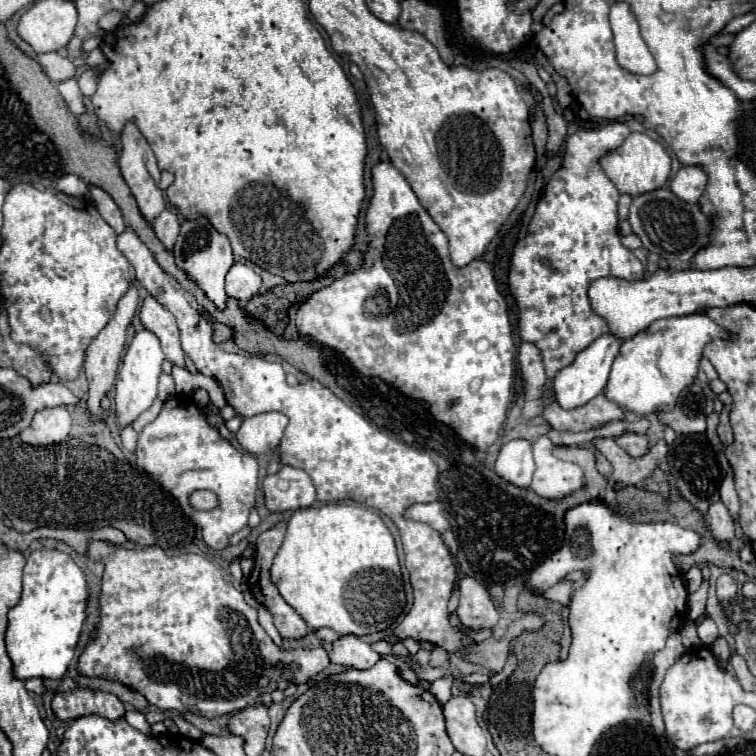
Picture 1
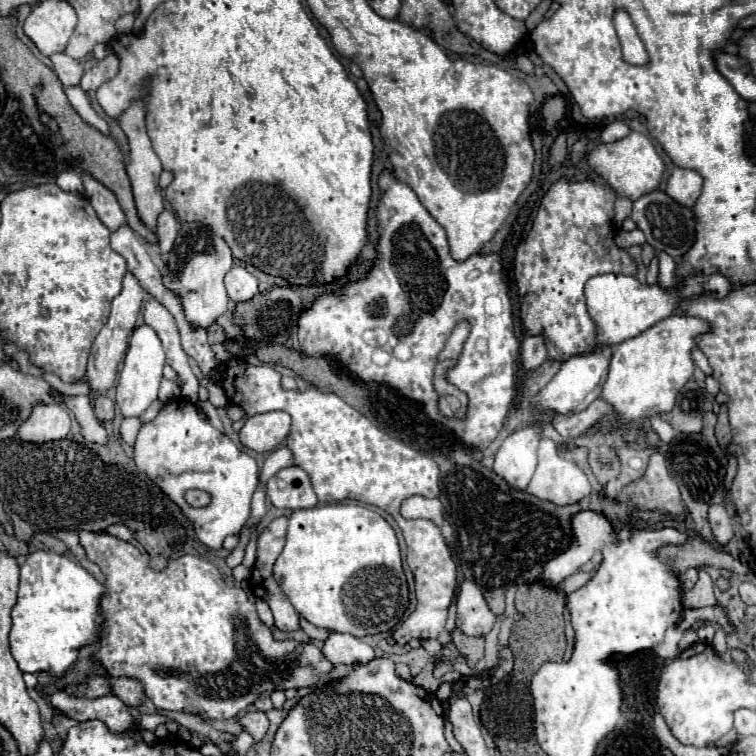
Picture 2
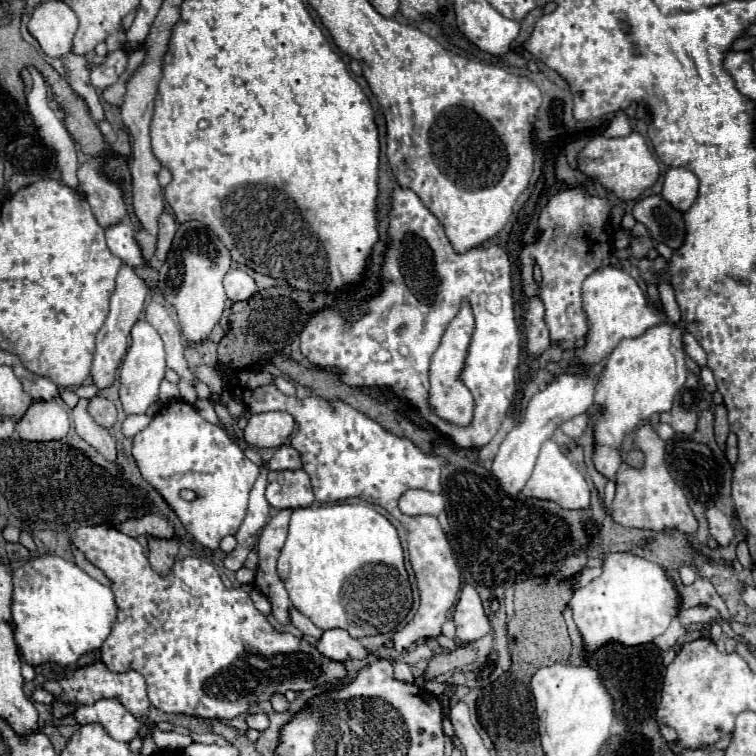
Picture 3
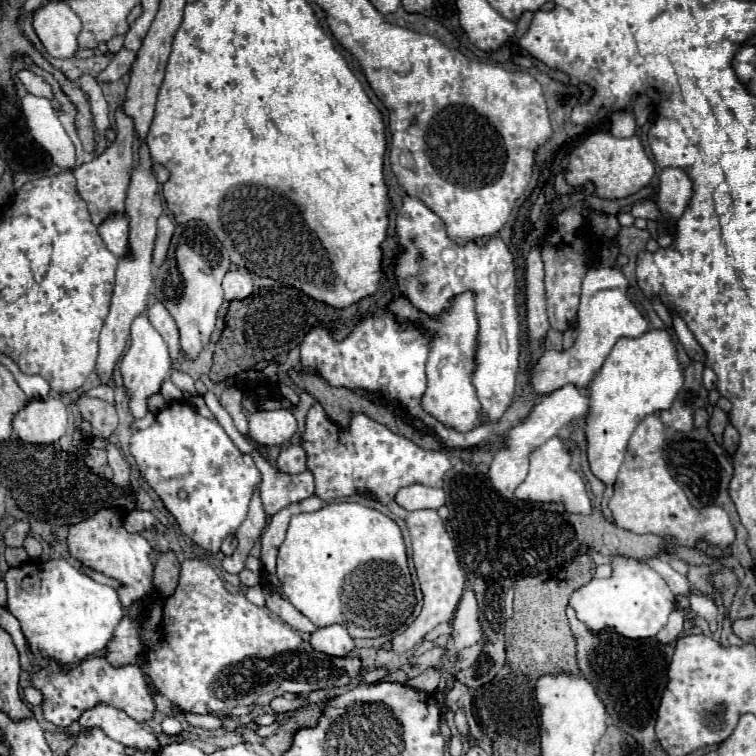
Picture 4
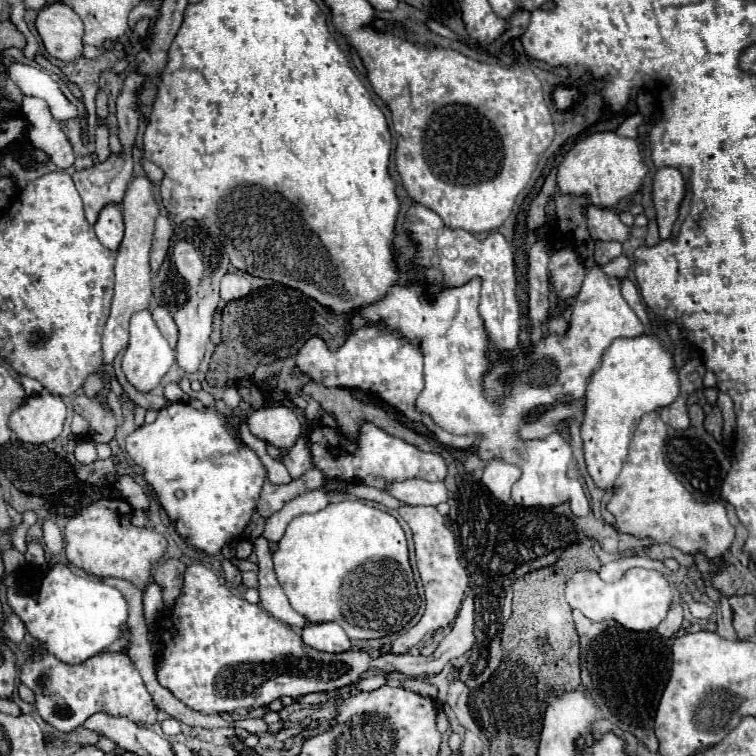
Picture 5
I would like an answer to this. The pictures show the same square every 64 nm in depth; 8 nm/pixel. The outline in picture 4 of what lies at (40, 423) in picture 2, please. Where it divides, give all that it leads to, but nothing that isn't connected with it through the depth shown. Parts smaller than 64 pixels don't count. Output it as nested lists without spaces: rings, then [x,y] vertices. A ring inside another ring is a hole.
[[[58,396],[32,400],[14,416],[14,432],[30,444],[54,444],[66,434],[68,412]]]

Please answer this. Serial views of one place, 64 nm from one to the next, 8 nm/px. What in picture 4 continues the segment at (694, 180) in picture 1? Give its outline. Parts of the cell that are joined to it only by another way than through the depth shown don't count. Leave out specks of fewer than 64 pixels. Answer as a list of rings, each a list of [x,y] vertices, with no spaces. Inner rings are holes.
[[[664,168],[660,174],[660,184],[658,184],[658,206],[660,210],[678,220],[690,198],[692,198],[692,178],[680,170],[680,168]]]

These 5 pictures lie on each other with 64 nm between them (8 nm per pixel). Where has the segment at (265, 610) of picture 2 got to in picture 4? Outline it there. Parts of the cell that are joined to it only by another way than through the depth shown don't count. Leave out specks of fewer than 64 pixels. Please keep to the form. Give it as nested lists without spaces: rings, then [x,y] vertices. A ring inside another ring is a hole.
[[[252,586],[252,588],[248,588],[246,598],[248,598],[252,604],[260,606],[260,608],[266,606],[266,598],[264,598],[264,592],[262,592],[262,586]]]

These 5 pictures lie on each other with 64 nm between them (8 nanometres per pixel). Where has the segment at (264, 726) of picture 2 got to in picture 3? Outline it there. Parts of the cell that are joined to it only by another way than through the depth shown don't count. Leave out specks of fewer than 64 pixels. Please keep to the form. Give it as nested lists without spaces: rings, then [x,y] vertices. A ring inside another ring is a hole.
[[[258,712],[258,714],[248,714],[248,716],[246,716],[246,724],[248,724],[248,728],[252,728],[252,730],[264,732],[270,722],[268,722],[268,716],[266,716],[264,712]]]

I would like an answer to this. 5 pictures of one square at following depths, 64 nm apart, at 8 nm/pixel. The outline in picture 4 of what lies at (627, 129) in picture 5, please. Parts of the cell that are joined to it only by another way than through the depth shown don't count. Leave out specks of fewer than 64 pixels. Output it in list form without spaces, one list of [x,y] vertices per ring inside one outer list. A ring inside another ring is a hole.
[[[624,110],[612,114],[612,128],[610,134],[616,138],[628,138],[636,132],[636,118]]]

